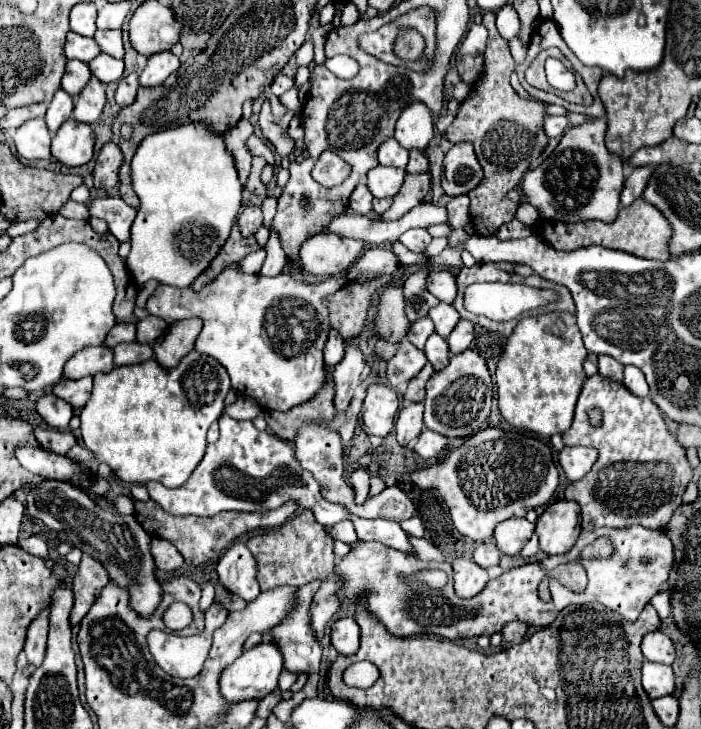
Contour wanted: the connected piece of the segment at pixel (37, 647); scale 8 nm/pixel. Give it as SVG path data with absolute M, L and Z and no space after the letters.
M44 609L30 625L24 643L24 653L34 667L40 667L46 655L46 635L48 635L48 609Z

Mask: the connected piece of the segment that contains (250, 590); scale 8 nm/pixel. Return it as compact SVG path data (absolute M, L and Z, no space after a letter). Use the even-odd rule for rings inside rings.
M236 541L226 549L216 565L216 571L230 593L236 593L246 601L260 595L260 587L256 583L256 557L242 541Z

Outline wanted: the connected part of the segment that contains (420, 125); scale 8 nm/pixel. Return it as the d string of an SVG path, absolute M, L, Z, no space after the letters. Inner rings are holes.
M412 103L406 107L396 121L394 139L404 145L404 149L418 149L424 151L430 139L434 137L432 127L432 113L424 103Z

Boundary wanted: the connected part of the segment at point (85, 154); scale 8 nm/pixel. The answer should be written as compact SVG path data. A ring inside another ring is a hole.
M68 119L52 137L52 157L66 167L86 165L94 155L94 131L76 119Z

